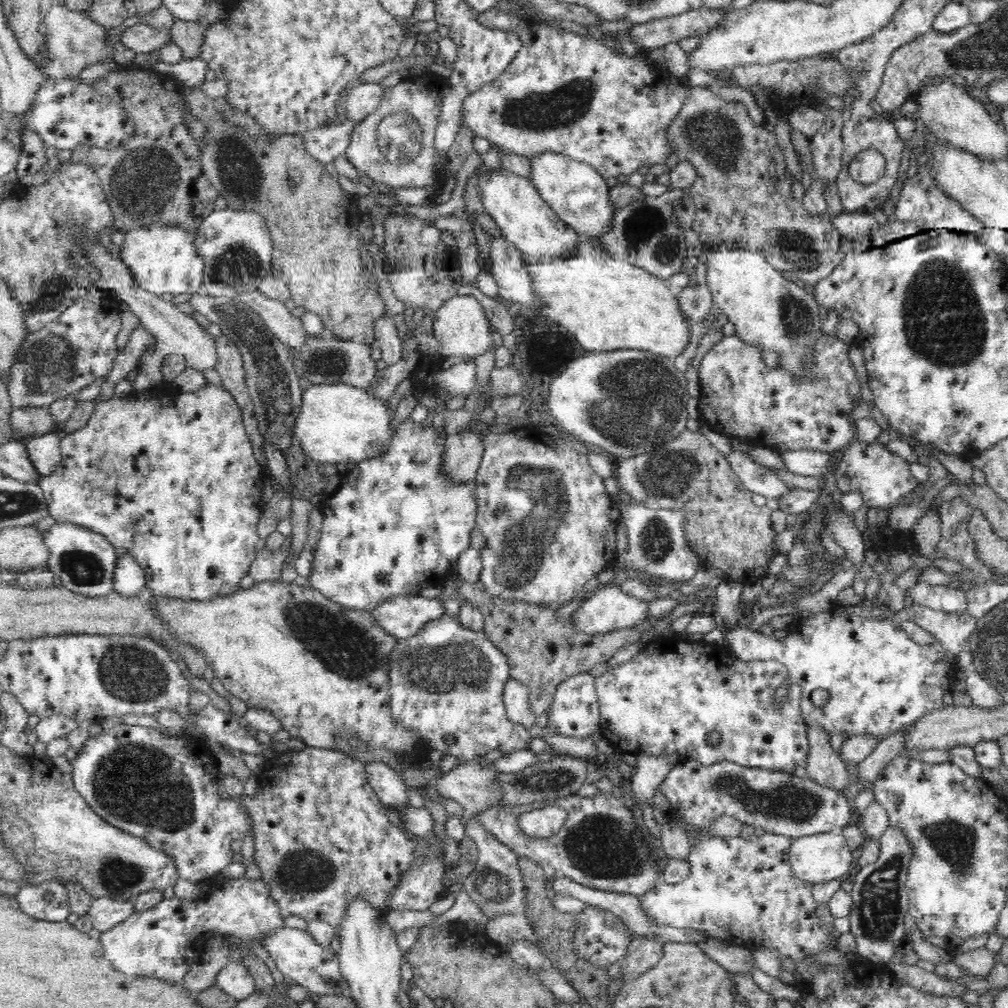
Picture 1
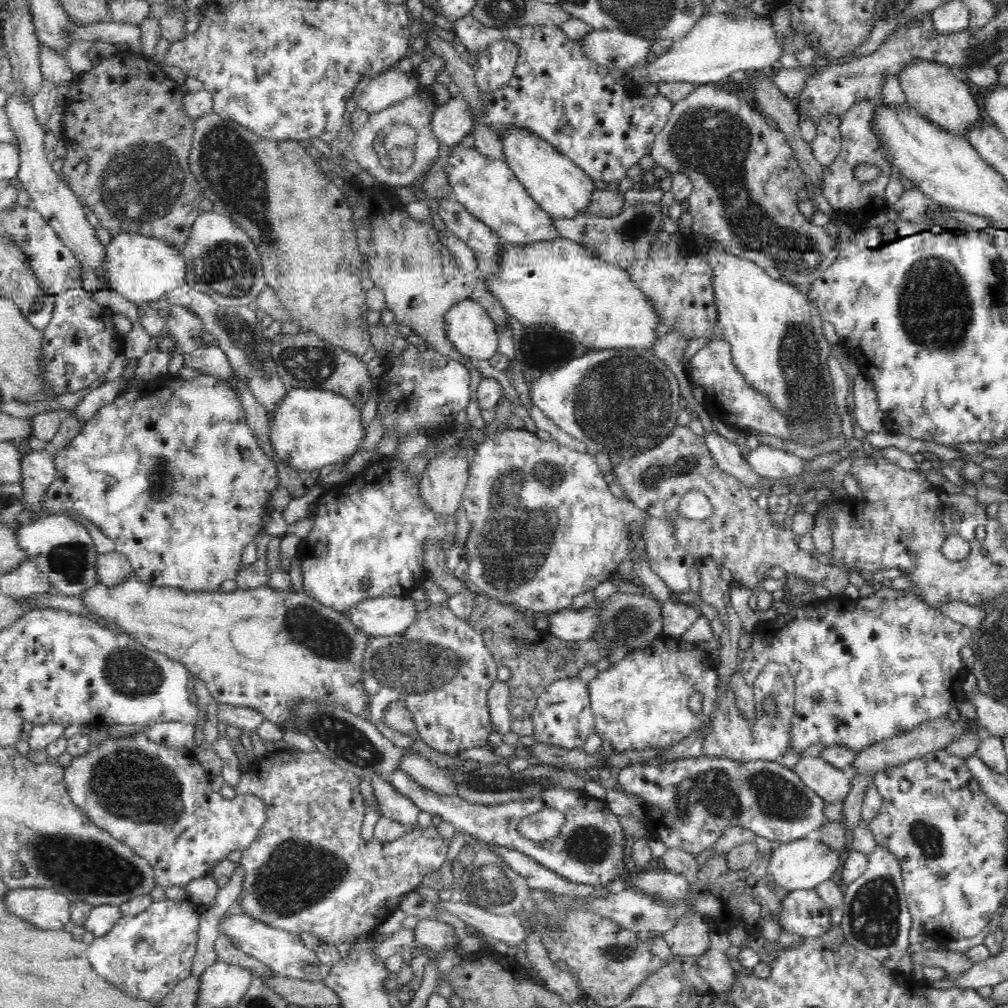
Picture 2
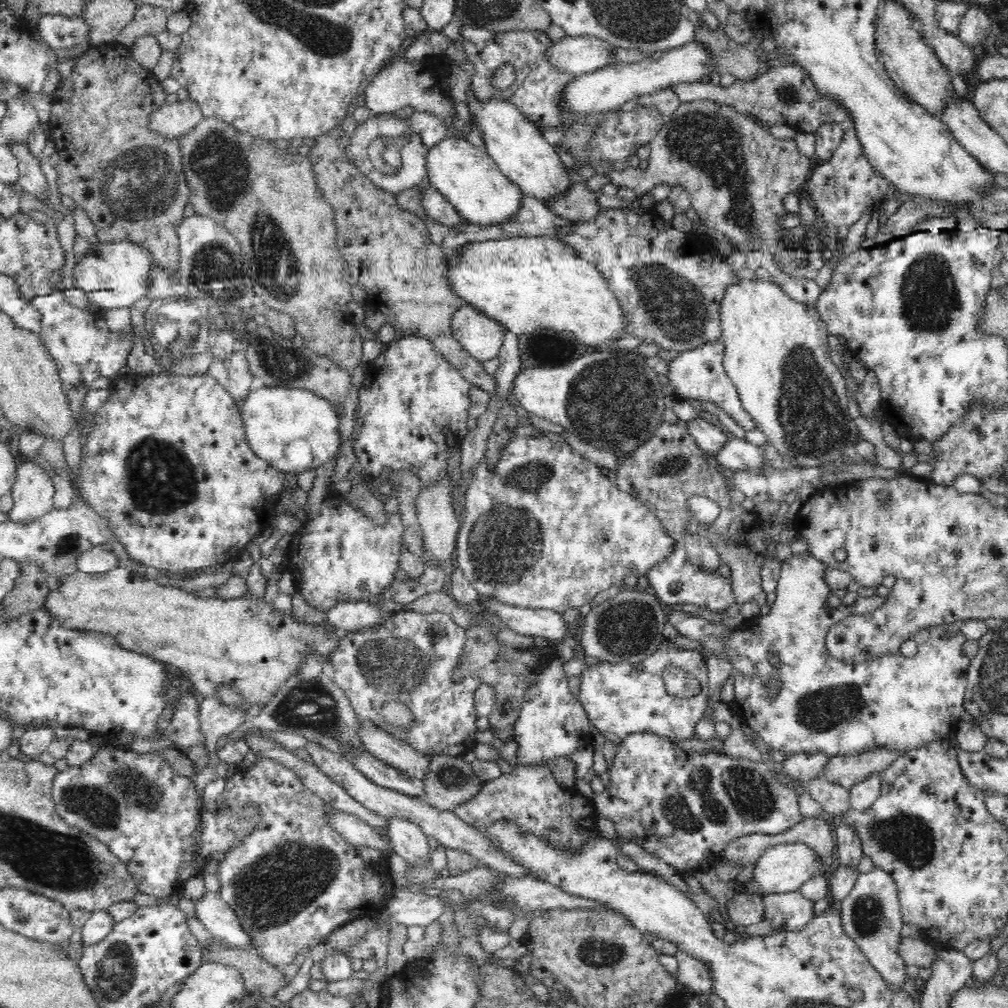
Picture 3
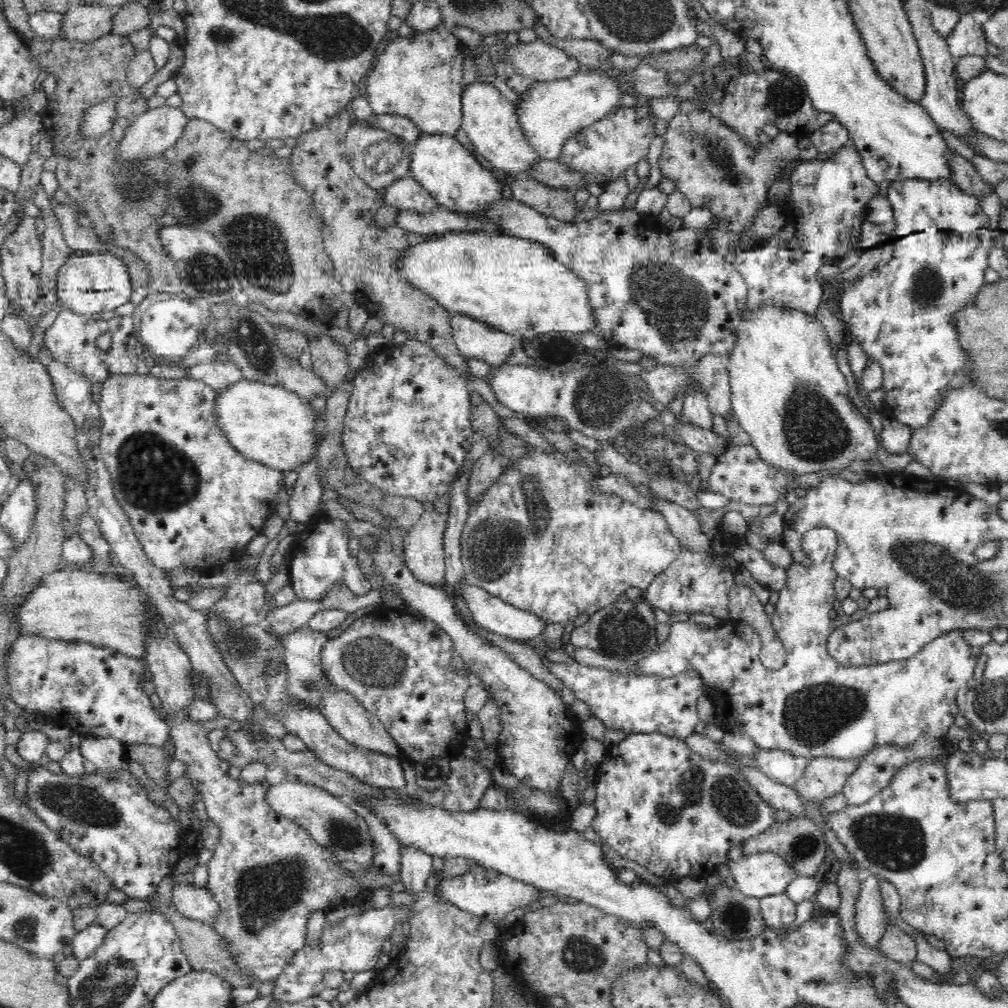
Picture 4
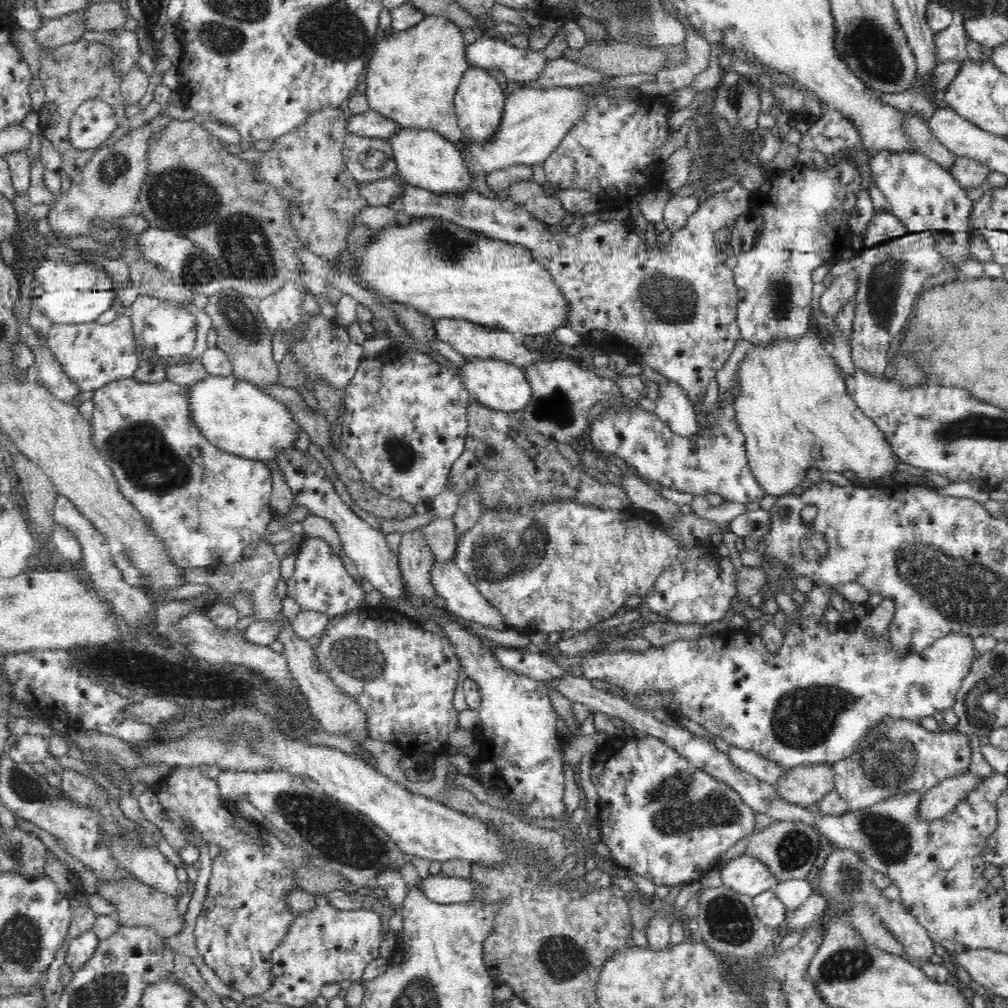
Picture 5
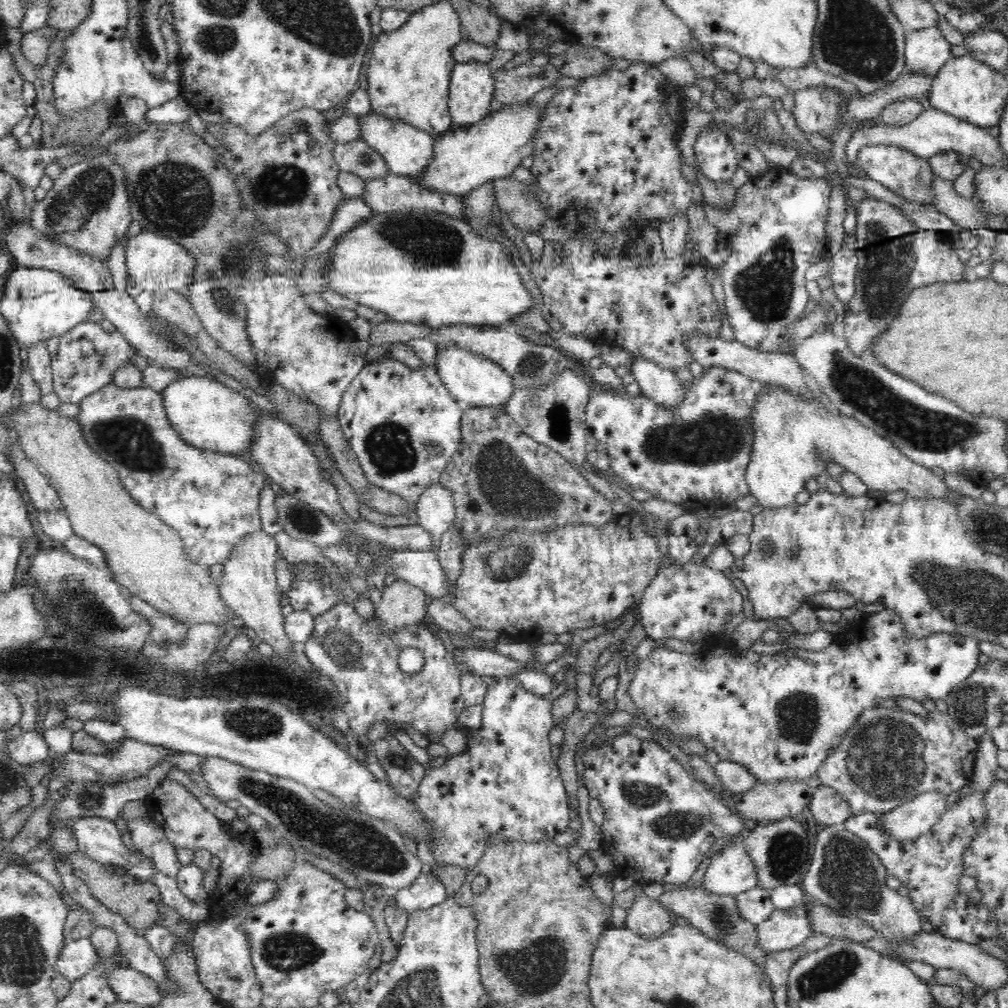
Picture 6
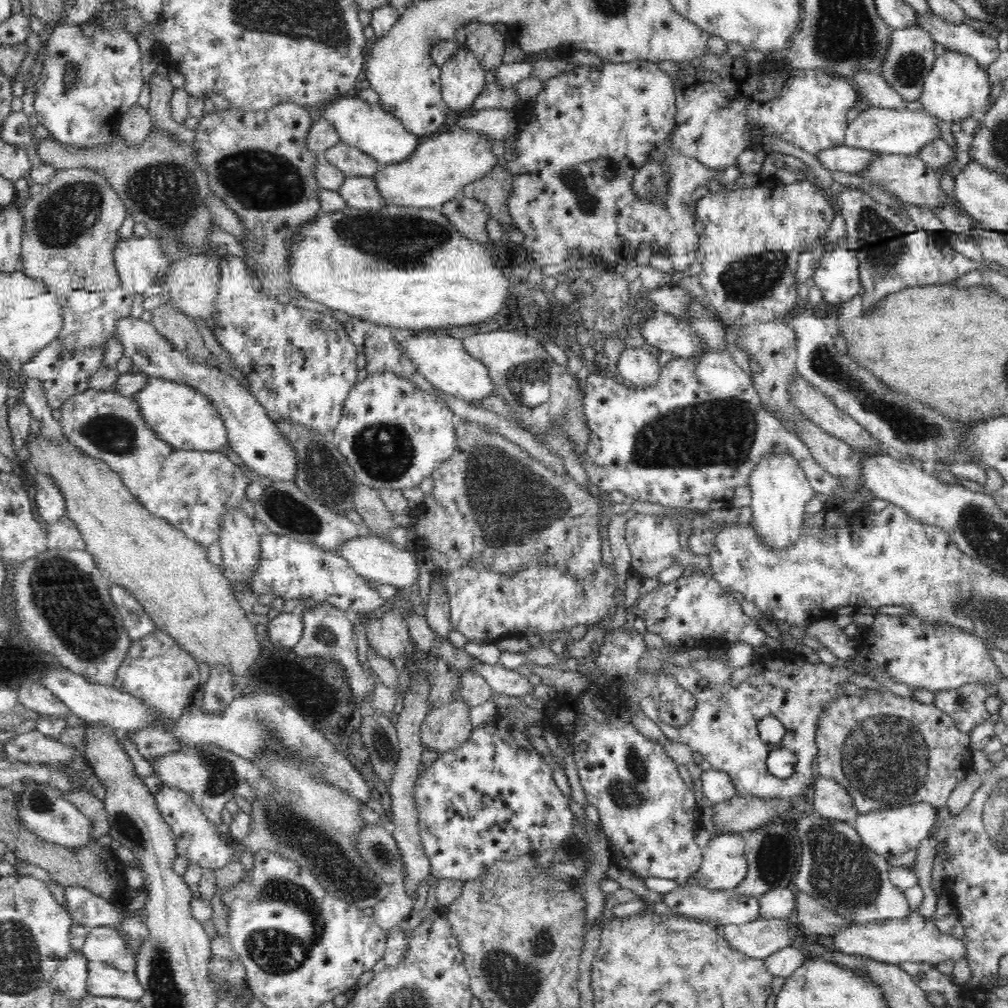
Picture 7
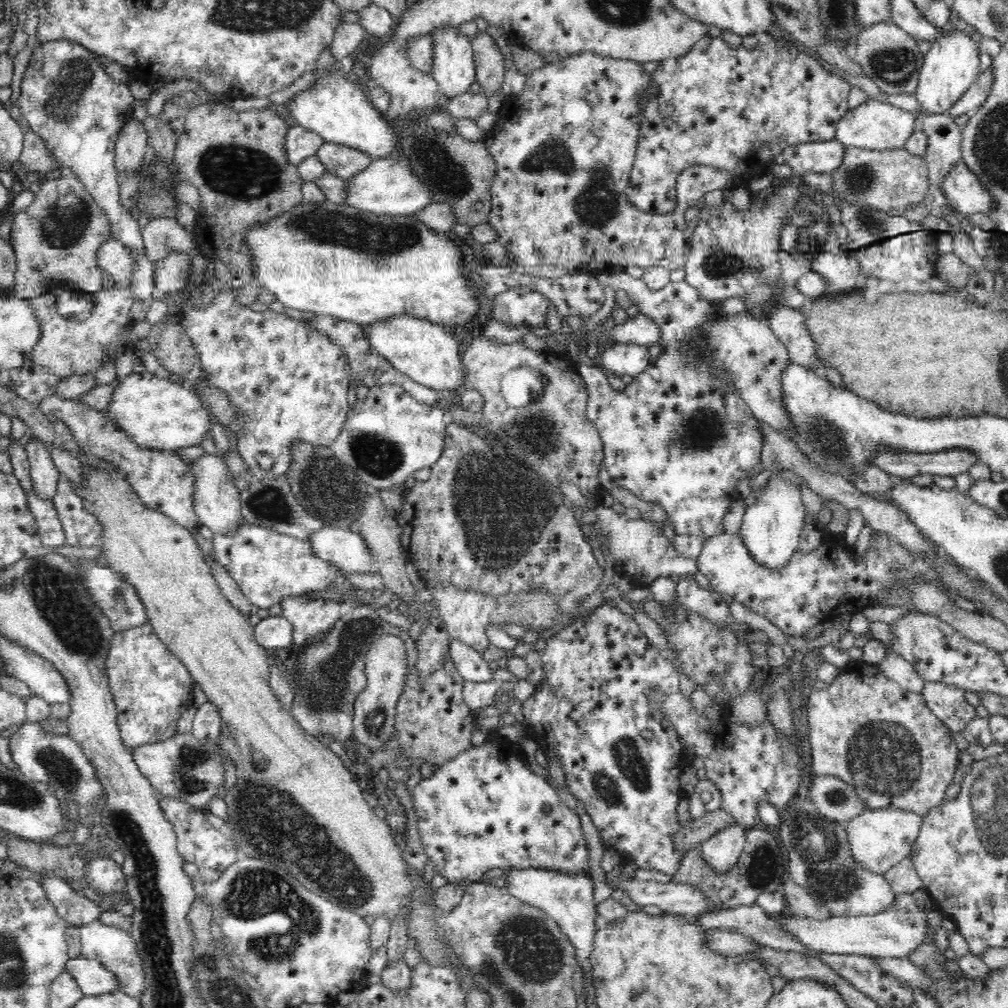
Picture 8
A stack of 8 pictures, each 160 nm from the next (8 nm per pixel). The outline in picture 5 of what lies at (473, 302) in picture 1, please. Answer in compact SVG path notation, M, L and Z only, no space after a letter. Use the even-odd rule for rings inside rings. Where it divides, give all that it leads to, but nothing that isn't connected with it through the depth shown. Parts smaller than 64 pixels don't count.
M441 318L436 319L436 336L438 341L446 342L457 352L460 352L467 359L480 359L480 361L498 360L514 364L526 370L526 366L534 362L542 362L552 358L534 356L534 352L528 350L520 338L515 334L506 331L495 331L484 325L479 325L466 319Z

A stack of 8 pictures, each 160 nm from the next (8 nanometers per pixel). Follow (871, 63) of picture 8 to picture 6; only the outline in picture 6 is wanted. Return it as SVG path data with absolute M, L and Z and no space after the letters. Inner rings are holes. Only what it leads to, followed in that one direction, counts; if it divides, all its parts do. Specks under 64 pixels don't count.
M940 28L906 32L906 71L936 75L954 58L952 43Z

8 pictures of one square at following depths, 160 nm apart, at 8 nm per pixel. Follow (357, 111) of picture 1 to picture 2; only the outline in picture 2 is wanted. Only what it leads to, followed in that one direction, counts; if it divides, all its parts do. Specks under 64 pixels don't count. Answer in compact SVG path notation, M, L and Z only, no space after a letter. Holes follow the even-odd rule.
M396 66L372 76L356 100L356 109L369 115L380 112L414 94L418 88L417 79L417 73L402 72Z

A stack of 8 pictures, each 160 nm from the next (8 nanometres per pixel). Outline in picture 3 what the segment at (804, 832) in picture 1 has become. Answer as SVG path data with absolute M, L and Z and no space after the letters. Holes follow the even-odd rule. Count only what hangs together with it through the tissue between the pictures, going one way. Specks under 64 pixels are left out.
M636 733L626 736L626 740L618 746L608 772L608 790L592 796L598 816L614 820L618 837L640 845L673 866L678 873L699 871L702 864L713 856L721 857L730 840L748 834L780 835L805 822L798 792L780 782L778 774L770 770L764 760L754 762L712 751L687 751L666 737Z

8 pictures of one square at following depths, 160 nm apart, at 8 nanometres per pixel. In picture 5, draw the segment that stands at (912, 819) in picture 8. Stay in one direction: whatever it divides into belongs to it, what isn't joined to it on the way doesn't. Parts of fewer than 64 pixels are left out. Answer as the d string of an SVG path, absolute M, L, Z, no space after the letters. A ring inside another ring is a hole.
M968 769L942 779L925 792L924 800L920 804L922 815L929 820L944 818L946 813L953 811L960 802L966 800L972 790L976 790L984 780L985 778L980 778Z

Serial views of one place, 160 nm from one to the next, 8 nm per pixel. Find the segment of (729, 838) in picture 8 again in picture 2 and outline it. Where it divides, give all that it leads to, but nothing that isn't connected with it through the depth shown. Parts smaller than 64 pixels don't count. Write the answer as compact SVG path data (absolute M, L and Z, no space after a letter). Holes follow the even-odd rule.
M802 838L787 843L777 843L770 871L779 886L789 888L791 892L794 892L799 889L812 889L830 881L830 878L839 873L841 868L840 853L832 846L824 842Z

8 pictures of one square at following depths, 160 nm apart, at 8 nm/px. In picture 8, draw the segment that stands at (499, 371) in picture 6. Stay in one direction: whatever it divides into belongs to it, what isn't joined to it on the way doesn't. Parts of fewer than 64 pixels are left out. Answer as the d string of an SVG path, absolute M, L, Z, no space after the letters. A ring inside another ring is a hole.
M402 316L366 325L364 330L379 354L385 356L397 370L408 374L415 382L432 388L434 391L451 395L467 389L469 374L463 365L463 355L460 354L458 342L444 331L443 325Z

